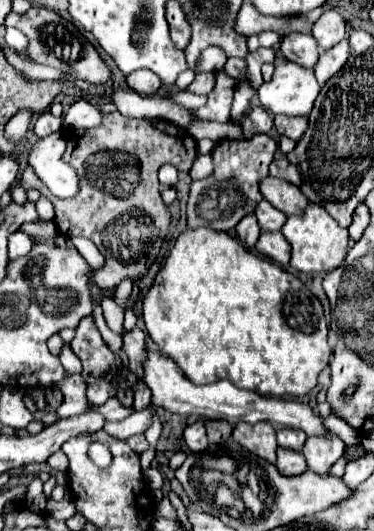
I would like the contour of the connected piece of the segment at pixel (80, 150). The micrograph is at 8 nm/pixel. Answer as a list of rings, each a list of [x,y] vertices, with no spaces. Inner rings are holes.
[[[106,116],[98,128],[82,132],[66,158],[80,180],[74,198],[62,200],[52,196],[30,166],[25,168],[17,184],[26,191],[37,189],[54,204],[54,224],[62,236],[82,236],[98,246],[106,258],[104,268],[94,272],[98,288],[108,290],[126,278],[140,278],[156,258],[156,248],[168,234],[170,224],[170,212],[158,190],[158,168],[162,164],[172,164],[176,168],[184,168],[184,164],[192,166],[196,158],[196,140],[186,130],[166,120]]]

